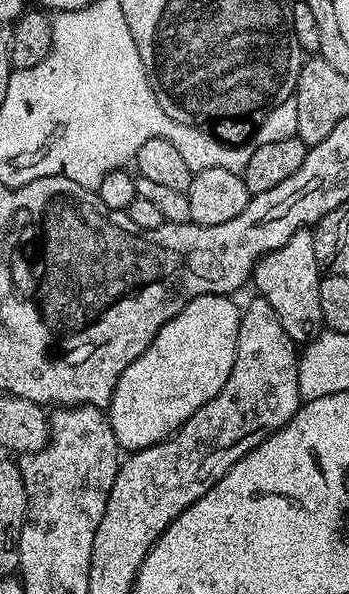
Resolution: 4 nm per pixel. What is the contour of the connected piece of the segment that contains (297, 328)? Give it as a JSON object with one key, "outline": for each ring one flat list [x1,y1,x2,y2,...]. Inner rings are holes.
{"outline":[[305,228,294,232,294,236,290,236,282,248,259,258,252,270,250,282,256,285,255,293,265,298,270,308,274,308,278,324,286,328,286,336,290,336,297,344,307,344,325,329,322,303,318,301,321,277,318,256,314,256,314,236,311,229]]}

